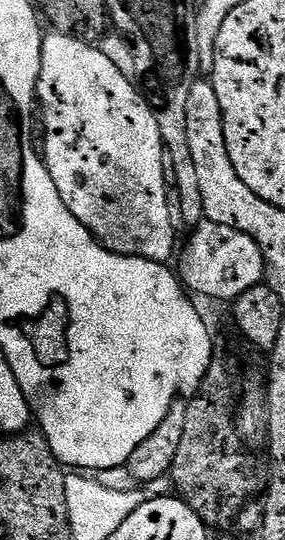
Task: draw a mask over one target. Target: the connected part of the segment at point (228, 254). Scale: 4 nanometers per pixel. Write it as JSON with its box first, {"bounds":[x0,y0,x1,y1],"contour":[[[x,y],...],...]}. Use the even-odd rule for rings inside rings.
{"bounds":[178,219,265,302],"contour":[[[203,219],[191,229],[192,237],[184,248],[178,275],[187,291],[208,300],[228,300],[234,302],[246,290],[258,286],[265,279],[264,255],[250,238],[250,234],[239,232],[237,228],[222,226],[210,219]]]}

